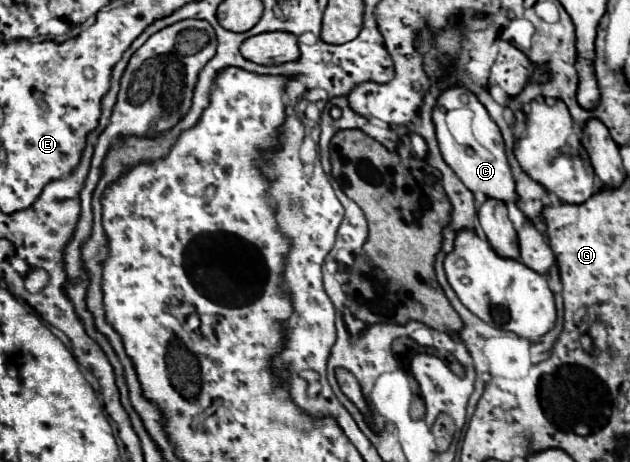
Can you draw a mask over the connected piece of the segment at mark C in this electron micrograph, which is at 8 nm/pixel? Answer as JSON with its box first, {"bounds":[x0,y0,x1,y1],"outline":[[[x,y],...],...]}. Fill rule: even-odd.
{"bounds":[432,86,516,202],"outline":[[[464,86],[446,88],[446,98],[438,98],[438,106],[432,112],[432,120],[434,120],[434,126],[436,126],[436,140],[438,140],[442,158],[456,172],[456,176],[466,184],[466,188],[470,188],[474,194],[484,194],[484,196],[498,198],[498,200],[504,200],[504,202],[516,202],[514,178],[512,178],[512,172],[510,172],[510,166],[508,166],[508,160],[506,160],[506,154],[504,154],[502,134],[500,134],[496,122],[486,112],[484,104],[470,90],[466,90]],[[440,106],[444,108],[444,112],[448,112],[452,108],[464,108],[464,106],[474,112],[474,138],[482,146],[480,150],[474,150],[472,146],[458,144],[454,140],[454,136],[450,134],[450,130],[446,126],[446,120],[444,120],[446,114],[440,110]]]}

